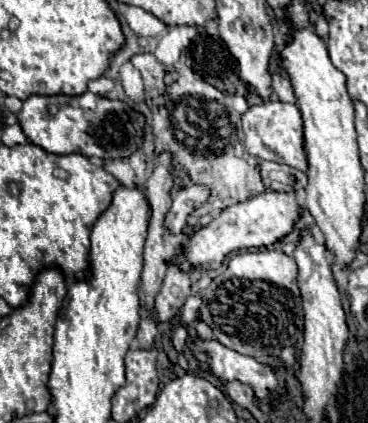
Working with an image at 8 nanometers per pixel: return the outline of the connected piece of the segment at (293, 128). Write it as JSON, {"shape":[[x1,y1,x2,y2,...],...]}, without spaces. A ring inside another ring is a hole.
{"shape":[[262,102,258,106,250,106,248,112,242,114,241,121,244,136,246,136,246,148,252,156,260,160,280,162,280,164,298,168,302,172,308,170,308,158,304,150,304,124,296,104]]}

